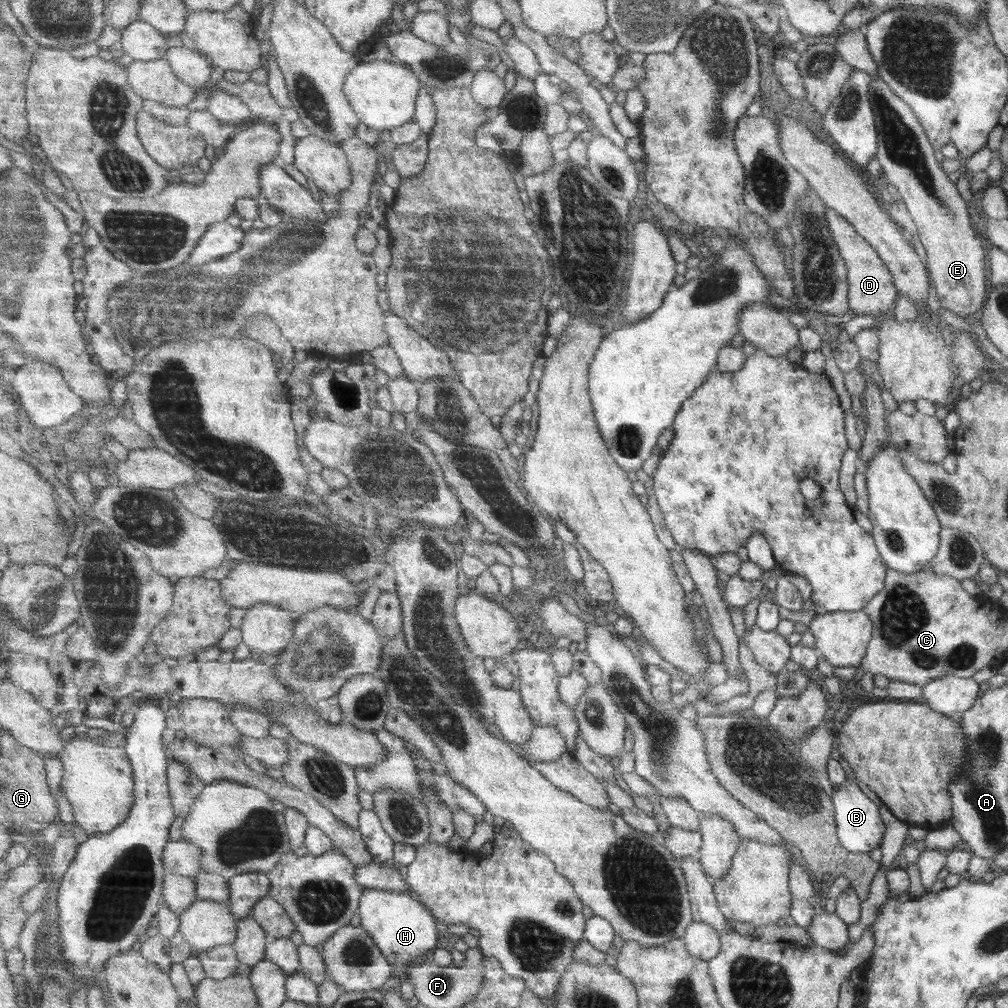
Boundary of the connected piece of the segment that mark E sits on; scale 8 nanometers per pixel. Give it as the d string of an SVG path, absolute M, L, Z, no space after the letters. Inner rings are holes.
M870 78L867 87L867 96L871 112L873 113L877 149L875 158L880 166L881 174L886 181L895 187L899 193L900 201L907 209L916 228L916 236L920 240L927 263L928 275L935 289L935 297L940 308L953 312L955 316L966 321L971 319L973 312L979 311L985 302L985 270L983 269L983 248L981 240L976 237L969 223L970 215L967 213L965 201L961 199L955 185L949 181L941 169L940 163L935 160L934 149L927 140L923 128L917 122L909 106L877 78Z

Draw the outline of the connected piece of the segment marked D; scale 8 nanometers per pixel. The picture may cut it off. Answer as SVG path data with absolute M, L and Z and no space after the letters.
M825 207L824 215L827 228L829 229L834 245L837 247L839 256L844 262L847 281L848 308L856 315L869 314L878 317L878 320L889 315L889 306L894 304L899 295L893 286L891 275L882 260L875 254L870 244L865 242L854 228L835 211Z

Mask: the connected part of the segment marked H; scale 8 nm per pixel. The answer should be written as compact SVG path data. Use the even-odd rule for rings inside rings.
M365 888L358 914L363 928L369 931L395 970L401 970L403 975L409 971L411 964L430 957L439 942L435 924L437 918L412 893Z

